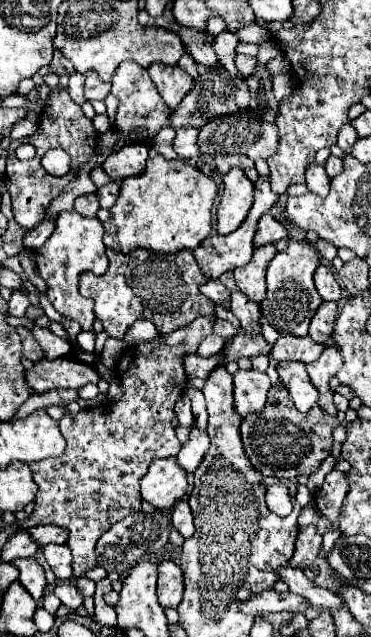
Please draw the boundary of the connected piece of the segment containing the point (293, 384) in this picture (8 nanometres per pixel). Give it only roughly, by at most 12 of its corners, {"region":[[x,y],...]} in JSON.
{"region":[[277,363],[279,381],[295,407],[307,413],[317,403],[305,363]]}

